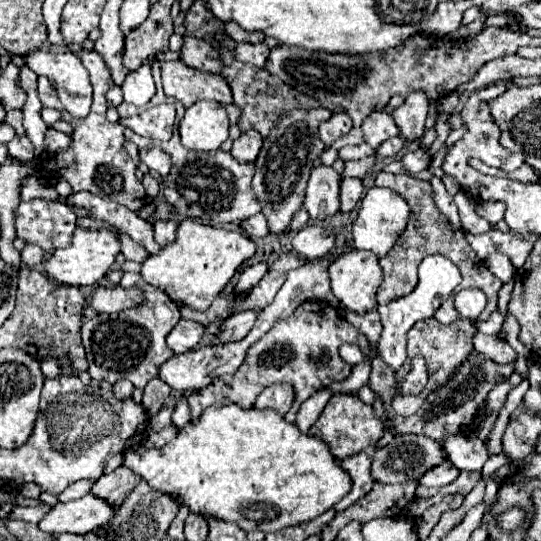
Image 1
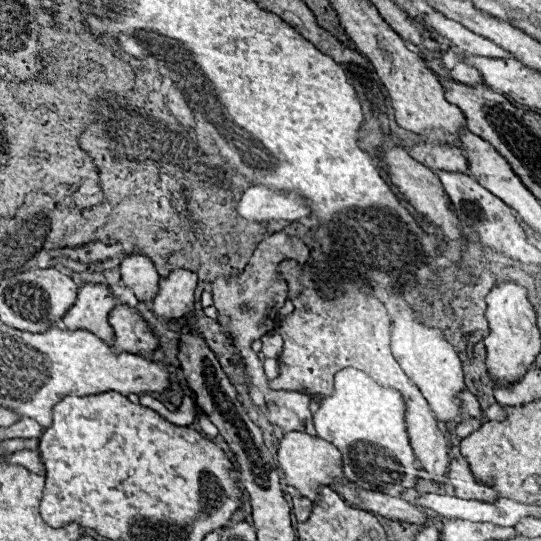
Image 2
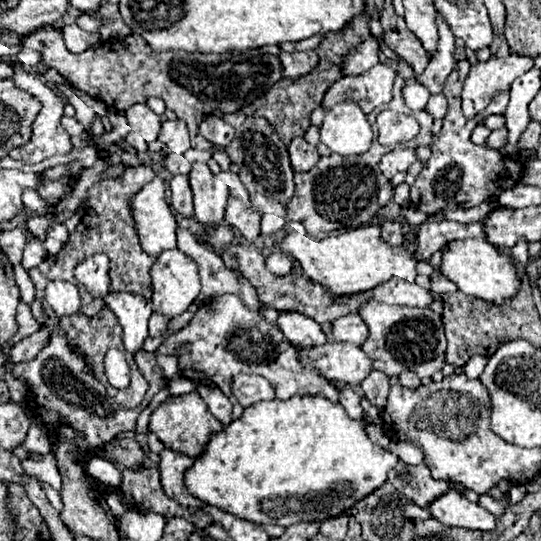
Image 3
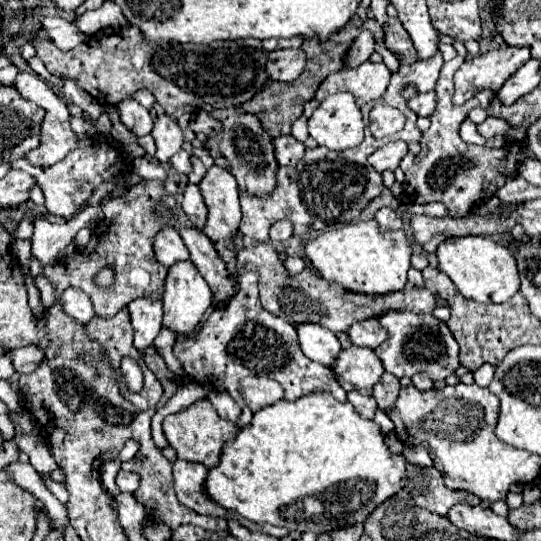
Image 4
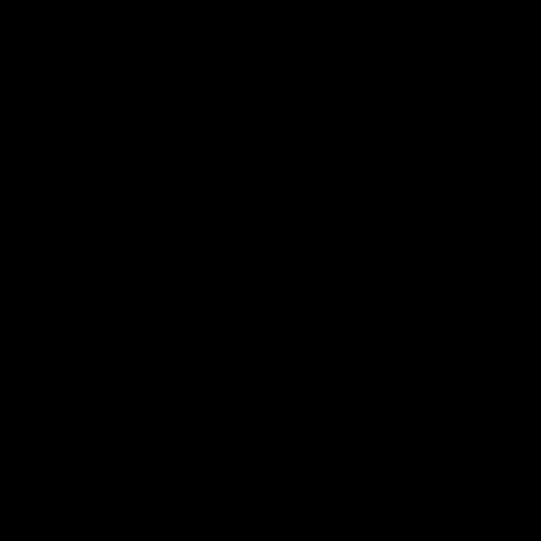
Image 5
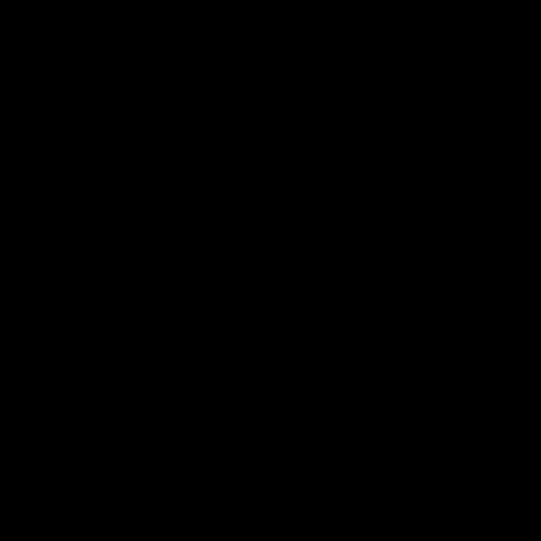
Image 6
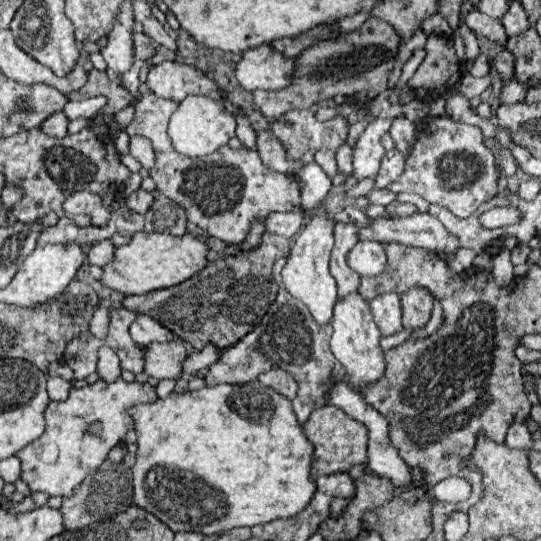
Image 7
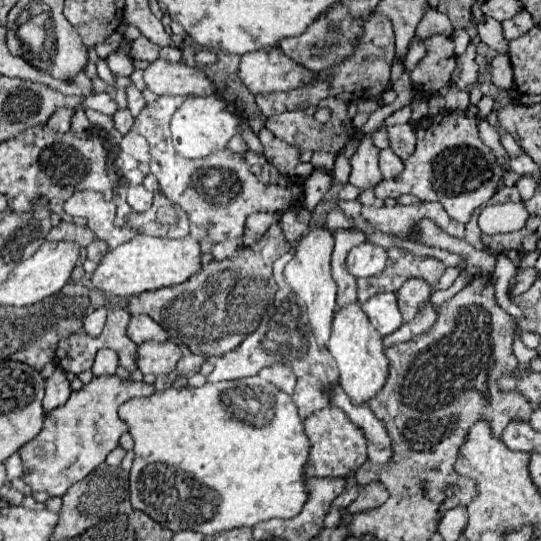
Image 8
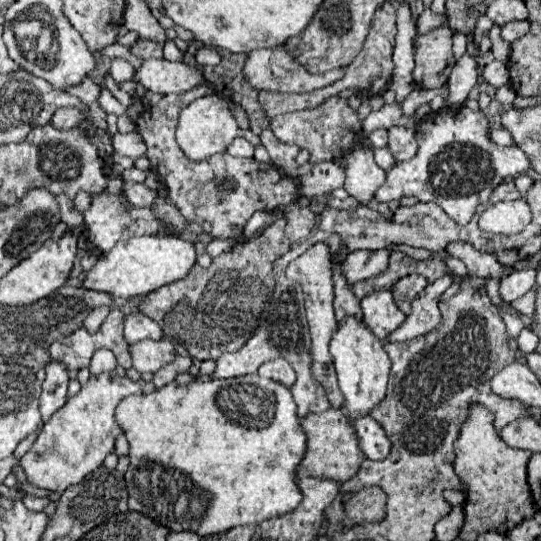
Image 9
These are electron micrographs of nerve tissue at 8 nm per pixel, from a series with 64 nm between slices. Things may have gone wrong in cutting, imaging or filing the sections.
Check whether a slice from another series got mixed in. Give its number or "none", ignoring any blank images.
2

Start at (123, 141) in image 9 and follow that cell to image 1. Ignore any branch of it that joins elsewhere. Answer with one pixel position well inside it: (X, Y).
(156, 159)

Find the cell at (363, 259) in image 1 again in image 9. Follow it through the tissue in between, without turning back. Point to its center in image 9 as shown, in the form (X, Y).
(363, 368)

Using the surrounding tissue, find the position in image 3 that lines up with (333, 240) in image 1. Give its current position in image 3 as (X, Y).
(197, 235)

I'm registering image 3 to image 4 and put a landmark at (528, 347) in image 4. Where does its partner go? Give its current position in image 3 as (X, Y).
(518, 342)

